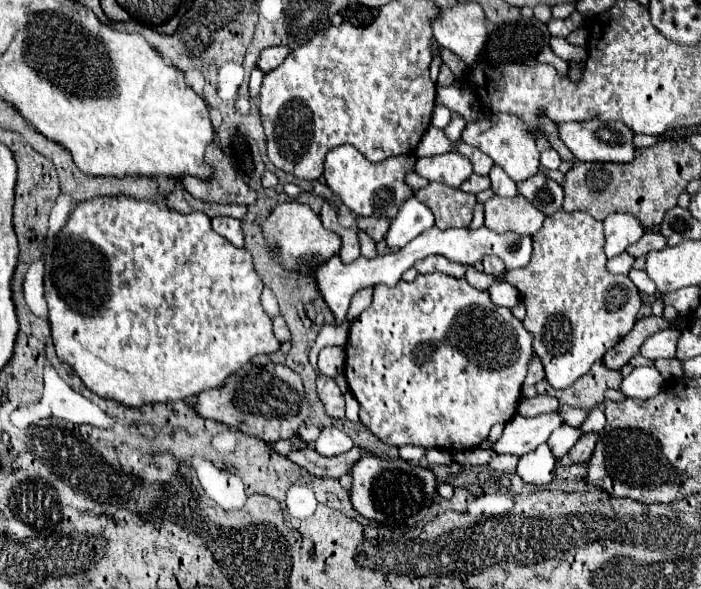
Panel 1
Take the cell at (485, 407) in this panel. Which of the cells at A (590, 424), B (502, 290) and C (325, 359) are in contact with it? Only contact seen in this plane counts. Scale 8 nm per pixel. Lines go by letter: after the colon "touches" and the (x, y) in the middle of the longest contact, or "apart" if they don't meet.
A: apart
B: touches (496, 303)
C: touches (345, 359)

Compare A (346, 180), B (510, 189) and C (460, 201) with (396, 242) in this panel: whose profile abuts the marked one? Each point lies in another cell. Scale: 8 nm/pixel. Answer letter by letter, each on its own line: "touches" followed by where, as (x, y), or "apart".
A: touches (401, 206)
B: apart
C: touches (426, 207)

